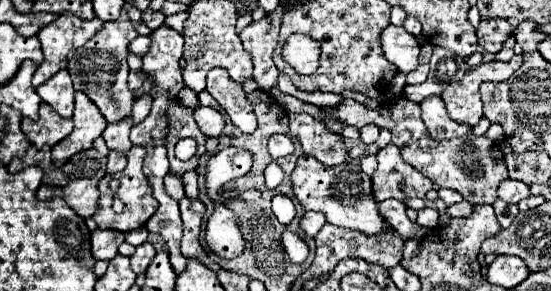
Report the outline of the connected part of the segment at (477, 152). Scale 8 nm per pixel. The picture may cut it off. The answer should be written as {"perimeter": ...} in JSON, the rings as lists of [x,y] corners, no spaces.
{"perimeter":[[[403,96],[393,98],[391,102],[383,104],[377,110],[369,110],[355,100],[345,100],[339,106],[335,106],[335,116],[327,118],[325,122],[327,130],[339,134],[343,126],[337,126],[337,122],[355,126],[355,128],[375,124],[375,126],[383,126],[391,130],[393,144],[401,150],[401,156],[405,162],[409,162],[421,174],[431,178],[439,188],[457,190],[471,204],[493,204],[497,200],[497,186],[507,178],[507,166],[503,162],[503,152],[493,140],[489,140],[487,136],[475,136],[473,132],[467,134],[467,138],[451,138],[451,140],[441,140],[441,142],[433,140],[427,134],[427,128],[421,120],[419,104],[409,102]]]}

